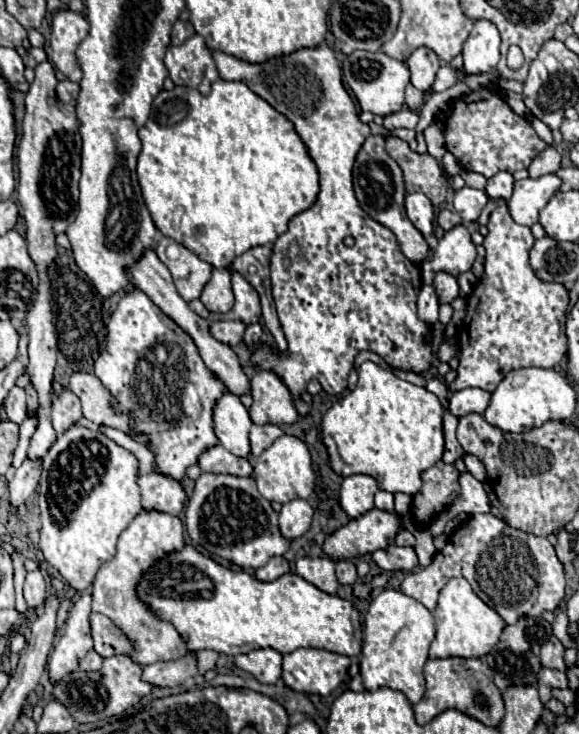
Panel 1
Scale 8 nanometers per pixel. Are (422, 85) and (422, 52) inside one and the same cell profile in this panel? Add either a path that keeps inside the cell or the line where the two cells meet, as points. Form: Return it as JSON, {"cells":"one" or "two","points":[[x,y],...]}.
{"cells":"one","points":[[425,63]]}

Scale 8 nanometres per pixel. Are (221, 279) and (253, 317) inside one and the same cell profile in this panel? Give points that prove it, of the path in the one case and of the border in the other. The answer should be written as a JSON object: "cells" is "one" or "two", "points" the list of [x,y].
{"cells":"two","points":[[219,314],[228,313],[232,309],[232,306],[235,302],[235,296],[232,292],[231,285],[231,270]]}

